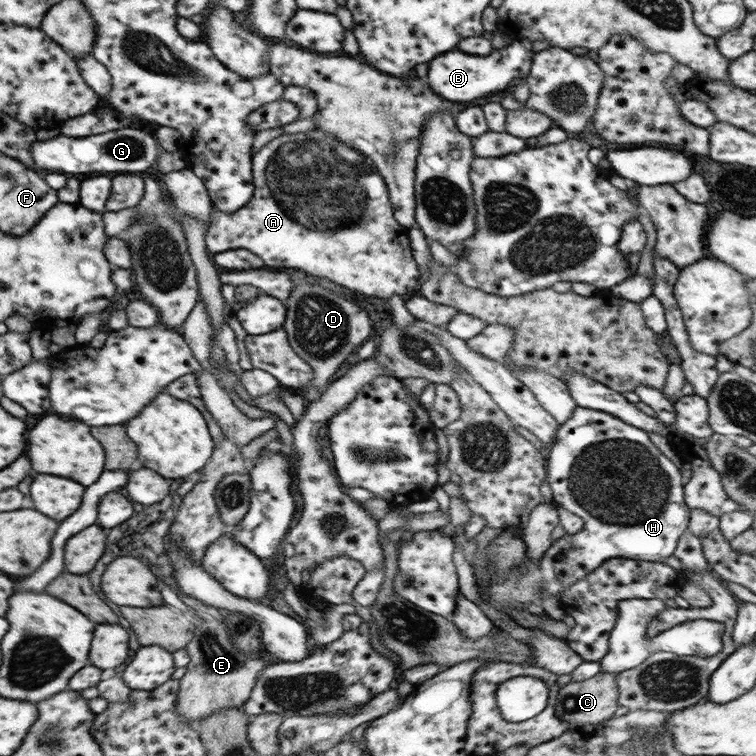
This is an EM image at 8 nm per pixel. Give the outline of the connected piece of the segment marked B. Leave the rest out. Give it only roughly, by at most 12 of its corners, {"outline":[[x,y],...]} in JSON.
{"outline":[[532,41],[488,56],[446,52],[428,68],[436,94],[472,102],[528,76]]}

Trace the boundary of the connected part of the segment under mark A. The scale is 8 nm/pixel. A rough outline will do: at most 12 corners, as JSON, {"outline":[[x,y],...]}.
{"outline":[[319,128],[251,154],[210,254],[368,297],[423,275],[388,186]]}

